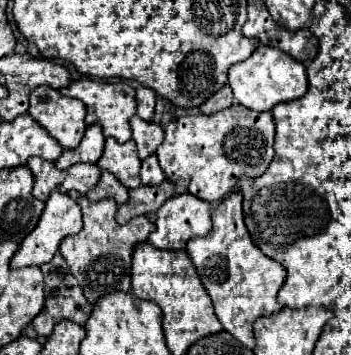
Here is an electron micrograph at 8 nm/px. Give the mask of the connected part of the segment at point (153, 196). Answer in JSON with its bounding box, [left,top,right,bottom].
[116,181,174,223]

